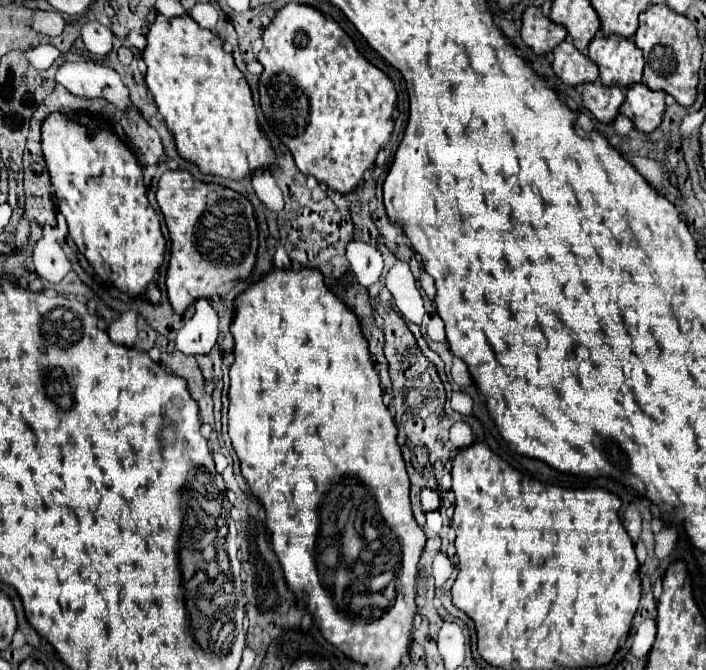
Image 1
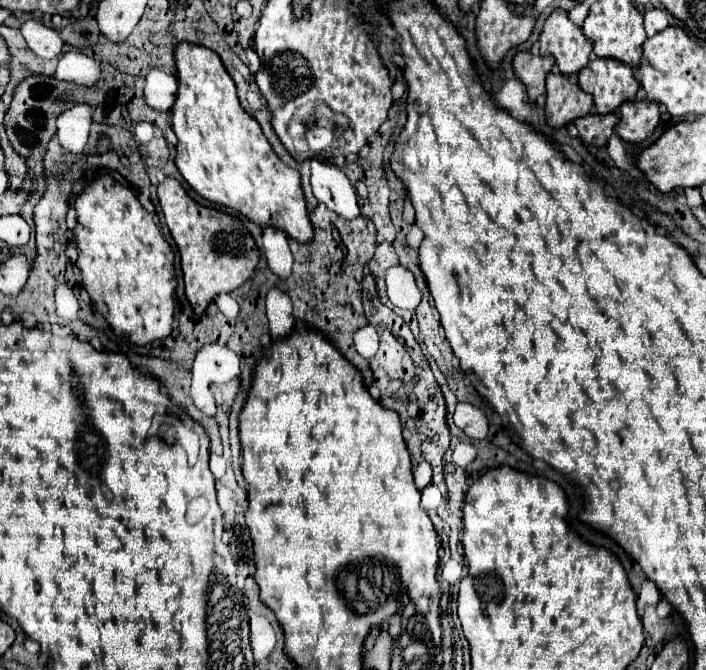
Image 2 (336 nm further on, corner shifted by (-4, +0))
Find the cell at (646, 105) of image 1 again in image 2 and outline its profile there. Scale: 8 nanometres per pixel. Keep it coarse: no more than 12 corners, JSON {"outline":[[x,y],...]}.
{"outline":[[624,101],[614,133],[642,143],[660,123],[658,103]]}

